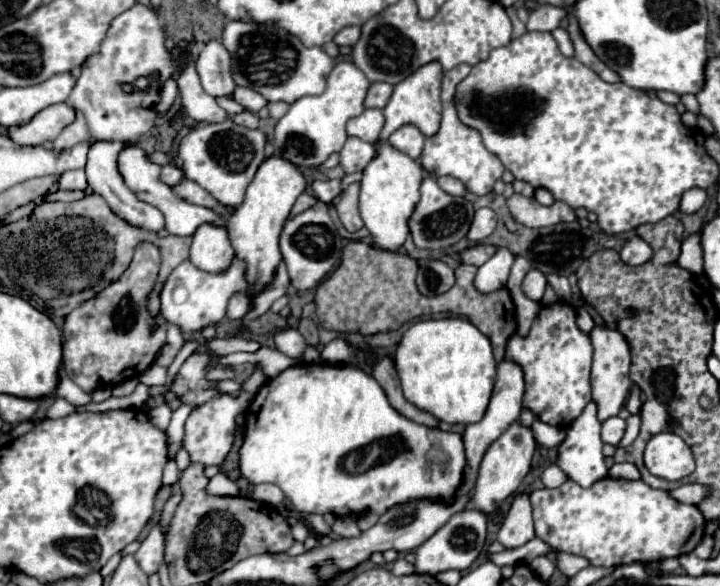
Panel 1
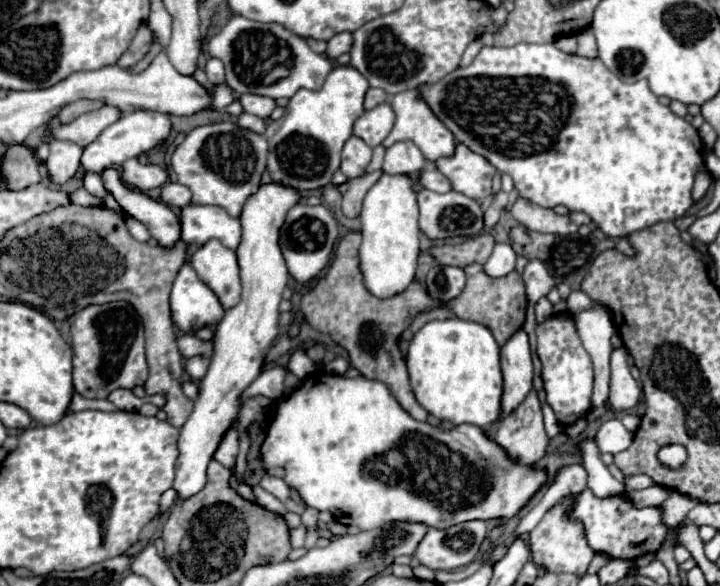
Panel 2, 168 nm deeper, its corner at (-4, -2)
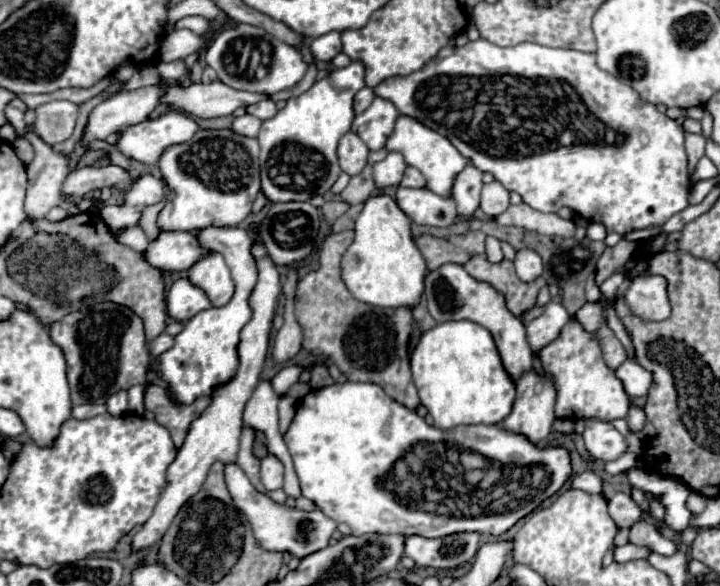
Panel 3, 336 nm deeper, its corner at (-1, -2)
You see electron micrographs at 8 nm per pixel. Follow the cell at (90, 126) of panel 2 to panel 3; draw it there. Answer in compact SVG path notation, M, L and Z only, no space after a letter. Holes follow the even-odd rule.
M147 85L135 91L123 91L107 101L99 103L85 125L83 145L91 139L105 139L115 131L125 131L125 127L137 125L145 121L159 105L161 95L165 93L165 85Z

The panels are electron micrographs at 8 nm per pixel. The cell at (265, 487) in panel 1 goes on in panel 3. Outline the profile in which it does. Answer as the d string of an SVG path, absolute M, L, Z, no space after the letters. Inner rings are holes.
M267 455L261 459L261 481L265 489L283 487L283 463L275 455Z

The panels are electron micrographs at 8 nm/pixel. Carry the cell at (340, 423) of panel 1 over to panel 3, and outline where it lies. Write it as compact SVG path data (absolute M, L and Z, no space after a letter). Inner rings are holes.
M335 383L323 389L311 391L303 403L297 407L293 423L285 433L285 443L295 461L295 471L301 483L301 491L311 499L321 511L335 519L337 523L347 523L353 535L421 535L421 537L445 537L463 531L475 531L483 535L503 535L519 519L529 515L539 507L547 497L555 495L571 477L571 453L565 447L539 447L529 443L525 435L505 431L501 425L489 425L489 435L485 427L457 427L451 431L441 431L429 425L415 411L409 411L405 405L391 399L375 383ZM451 443L481 453L483 457L501 465L525 469L525 477L515 477L513 483L491 485L489 489L465 489L465 481L455 479L455 473L449 469L445 459L447 447Z

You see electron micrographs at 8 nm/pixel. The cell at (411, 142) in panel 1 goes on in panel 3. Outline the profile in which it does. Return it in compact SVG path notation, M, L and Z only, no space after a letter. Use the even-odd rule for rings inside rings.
M389 153L383 161L373 165L373 183L377 189L387 189L399 185L407 163L403 161L401 153Z

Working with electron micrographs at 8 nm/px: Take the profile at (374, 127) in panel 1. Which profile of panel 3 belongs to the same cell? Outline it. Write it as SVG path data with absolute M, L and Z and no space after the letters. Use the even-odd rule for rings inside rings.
M373 99L369 109L353 119L353 131L367 143L369 149L383 149L389 135L393 133L395 121L399 117L397 107L387 99Z

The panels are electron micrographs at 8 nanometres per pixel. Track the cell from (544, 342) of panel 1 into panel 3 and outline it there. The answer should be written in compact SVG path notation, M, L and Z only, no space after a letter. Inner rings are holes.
M569 319L563 327L559 339L549 343L539 351L543 361L543 371L555 377L557 385L557 405L555 415L567 419L583 419L583 417L597 417L597 419L621 419L629 411L629 395L623 389L621 379L605 365L597 339L577 319Z

